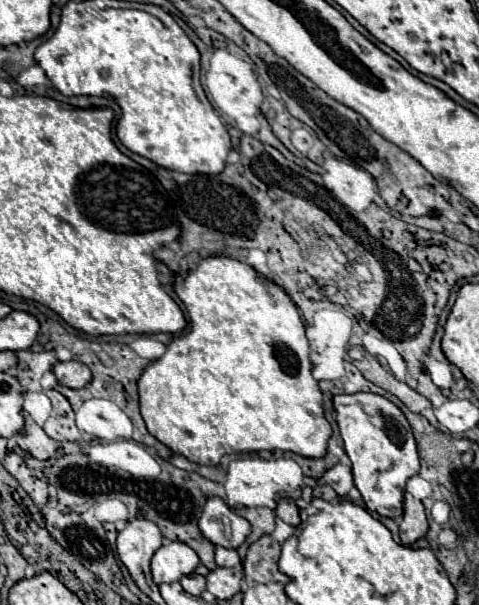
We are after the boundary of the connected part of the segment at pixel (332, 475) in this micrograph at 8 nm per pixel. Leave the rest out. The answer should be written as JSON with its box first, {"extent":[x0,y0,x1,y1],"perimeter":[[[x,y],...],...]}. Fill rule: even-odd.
{"extent":[322,465,354,497],"perimeter":[[[334,465],[332,469],[328,469],[322,477],[340,497],[344,497],[352,487],[354,487],[354,479],[352,479],[352,469],[348,465]]]}

